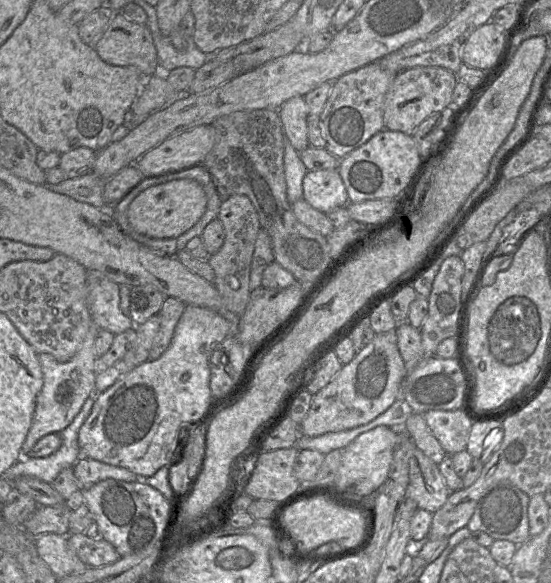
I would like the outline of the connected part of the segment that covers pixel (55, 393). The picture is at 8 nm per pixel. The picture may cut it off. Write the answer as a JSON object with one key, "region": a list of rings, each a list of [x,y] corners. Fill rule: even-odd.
{"region":[[[92,322],[80,350],[68,361],[59,362],[49,353],[40,353],[39,361],[43,372],[43,387],[37,396],[32,425],[22,446],[22,457],[27,457],[34,445],[44,436],[60,434],[81,411],[86,400],[96,394],[95,339],[100,328]]]}

